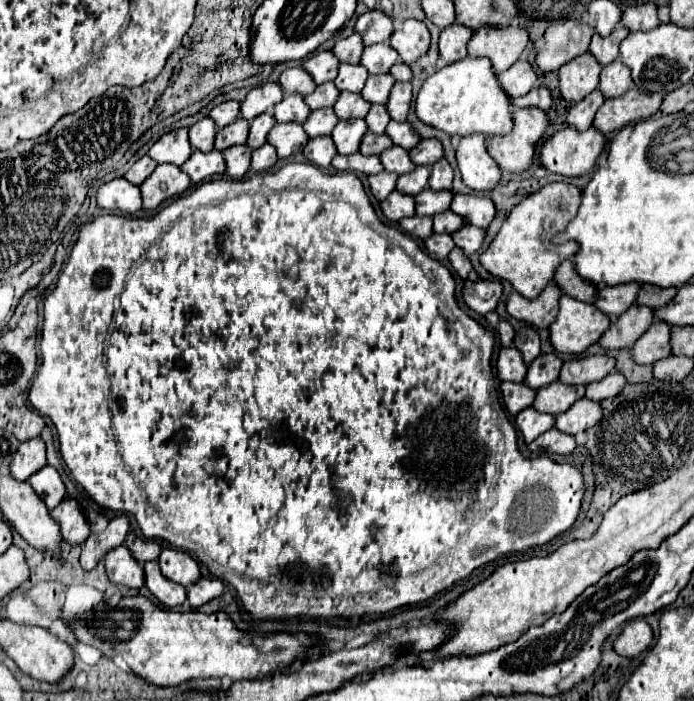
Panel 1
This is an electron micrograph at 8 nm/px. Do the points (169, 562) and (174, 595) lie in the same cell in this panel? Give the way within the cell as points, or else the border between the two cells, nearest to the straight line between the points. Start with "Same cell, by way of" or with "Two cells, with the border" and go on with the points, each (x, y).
Two cells, with the border (157, 561), (159, 570), (167, 580), (178, 583), (178, 585), (186, 588)

